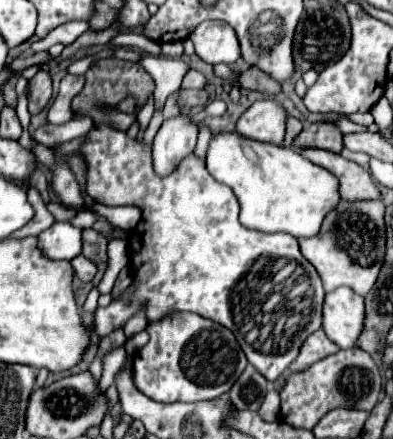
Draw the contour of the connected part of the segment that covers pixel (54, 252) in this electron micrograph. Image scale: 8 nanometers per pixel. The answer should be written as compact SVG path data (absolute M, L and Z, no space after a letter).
M56 221L50 229L38 235L38 247L48 259L74 259L82 251L82 231L70 223Z

